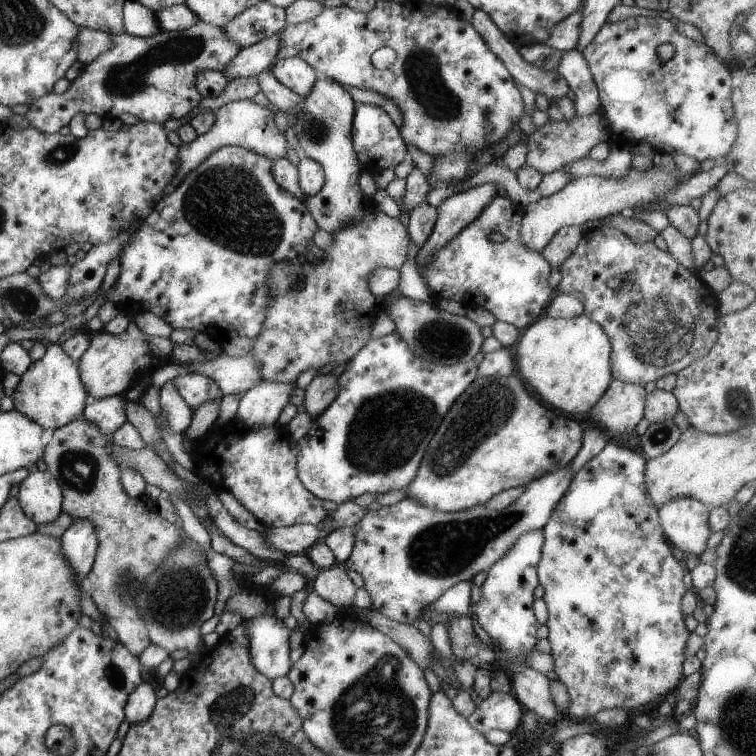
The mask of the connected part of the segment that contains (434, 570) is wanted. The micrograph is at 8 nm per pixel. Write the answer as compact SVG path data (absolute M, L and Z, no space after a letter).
M559 467L526 484L525 490L503 510L477 505L465 510L441 512L435 507L418 503L411 497L403 497L392 505L383 505L378 510L367 511L353 527L354 543L350 555L341 564L346 570L359 573L364 589L371 597L371 609L398 623L413 623L415 618L450 586L461 581L471 581L477 572L487 572L493 563L508 551L517 537L529 531L540 531L559 499L565 494L572 479L567 467Z

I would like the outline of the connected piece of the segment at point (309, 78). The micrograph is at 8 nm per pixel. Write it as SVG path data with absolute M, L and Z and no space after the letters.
M285 57L278 60L270 71L283 86L303 98L319 77L311 66L297 57Z

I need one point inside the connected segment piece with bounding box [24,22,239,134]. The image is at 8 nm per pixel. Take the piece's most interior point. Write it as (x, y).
(153, 78)

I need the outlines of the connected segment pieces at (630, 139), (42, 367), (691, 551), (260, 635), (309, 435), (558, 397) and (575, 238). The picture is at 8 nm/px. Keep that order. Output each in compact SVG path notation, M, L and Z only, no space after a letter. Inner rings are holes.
M634 16L619 20L615 22L606 21L601 25L601 28L597 31L597 34L588 42L588 45L580 52L583 58L589 65L590 73L593 77L593 82L598 90L598 97L600 100L600 107L606 123L608 124L608 142L615 142L617 144L637 144L639 142L648 142L652 147L659 152L667 152L668 154L685 154L689 158L695 158L698 162L705 159L713 159L719 164L724 158L724 154L731 148L733 141L735 140L736 121L732 115L731 101L730 101L730 73L732 69L727 66L727 63L719 61L714 54L701 42L693 41L685 36L682 36L675 30L673 23L662 19L661 17L649 17L649 16ZM663 42L668 42L673 45L674 52L671 58L662 62L659 60L659 56L655 51L655 48Z
M57 343L46 346L43 357L30 361L27 370L17 378L14 390L10 394L14 409L17 413L24 414L29 420L36 422L47 433L67 424L75 415L82 414L86 405L86 390L80 381L78 359L71 358Z
M691 497L668 500L656 508L664 537L671 547L683 552L683 559L696 556L706 548L712 530L707 524L709 507Z
M269 613L260 614L250 619L241 618L240 623L245 625L247 636L249 637L248 655L255 670L269 680L285 677L291 666L287 656L289 650L287 640L289 640L291 630L283 624L281 619L277 619L275 615L270 615Z
M397 331L382 338L368 340L351 358L350 364L338 376L336 387L336 397L333 402L314 420L310 422L310 429L306 430L305 436L299 439L299 452L296 456L296 469L298 479L313 496L318 499L331 500L337 505L347 501L353 501L363 492L373 492L373 494L386 493L392 490L406 488L414 478L421 458L425 454L425 449L433 436L435 430L441 422L442 416L447 412L454 398L476 377L475 362L471 359L466 363L455 363L454 365L444 367L433 363L426 363L423 359L415 357L414 354L406 347L405 341L400 337Z
M583 313L571 318L553 318L542 314L527 325L515 346L515 371L523 384L529 384L539 401L547 408L561 410L569 416L583 416L597 402L612 379L610 369L610 342L603 329Z
M567 225L557 230L540 252L550 268L558 268L558 264L575 250L583 231L580 225Z

